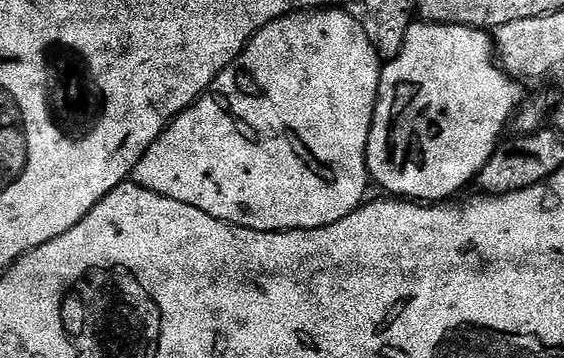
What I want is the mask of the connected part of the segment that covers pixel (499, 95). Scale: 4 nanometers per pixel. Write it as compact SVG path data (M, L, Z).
M413 22L406 30L406 38L403 41L402 49L393 60L388 61L382 67L381 81L377 91L377 105L375 114L371 122L371 134L367 142L367 166L374 185L382 184L386 188L388 195L393 198L404 198L414 202L445 202L456 192L461 192L470 183L476 181L478 174L487 166L487 162L492 158L502 143L501 135L505 132L505 127L510 127L511 121L517 115L517 109L521 107L526 99L522 81L514 78L501 67L495 55L495 40L488 31L479 28L468 28L467 26L455 26L454 24L426 24L424 22Z

